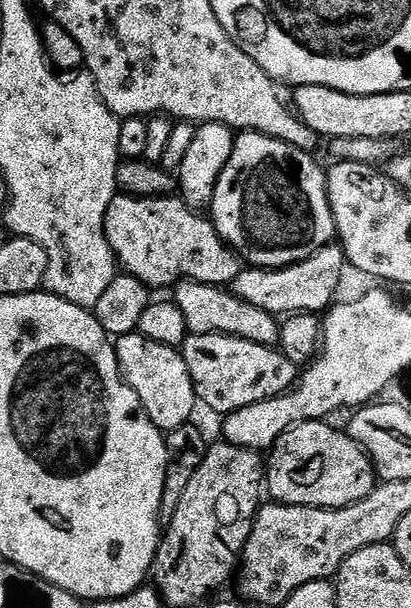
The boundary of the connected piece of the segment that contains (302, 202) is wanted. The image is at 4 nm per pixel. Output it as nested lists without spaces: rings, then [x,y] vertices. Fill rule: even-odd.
[[[242,132],[235,137],[231,158],[220,172],[208,214],[218,235],[243,263],[278,270],[335,241],[326,191],[327,171],[318,167],[314,157],[267,134]]]

